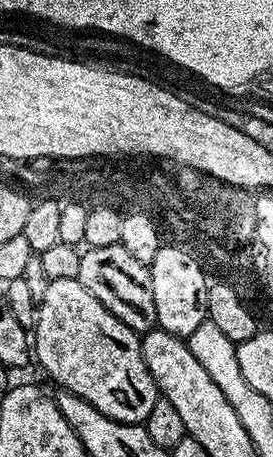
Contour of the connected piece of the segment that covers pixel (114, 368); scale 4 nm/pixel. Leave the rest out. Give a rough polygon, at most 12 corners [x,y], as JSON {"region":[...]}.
{"region":[[49,280],[35,362],[116,422],[159,397],[137,331]]}

